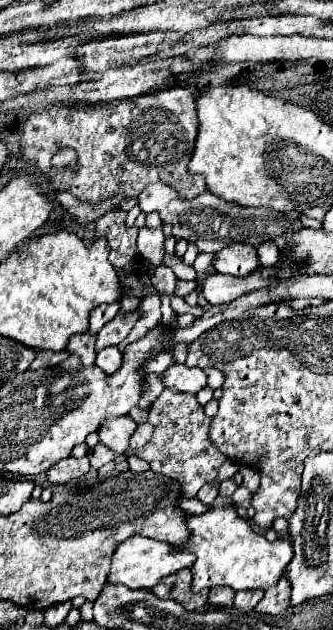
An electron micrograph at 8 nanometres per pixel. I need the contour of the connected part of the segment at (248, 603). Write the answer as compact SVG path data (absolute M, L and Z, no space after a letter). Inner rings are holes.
M247 590L247 592L235 592L235 600L233 600L233 608L239 612L251 612L257 602L261 600L263 590Z

